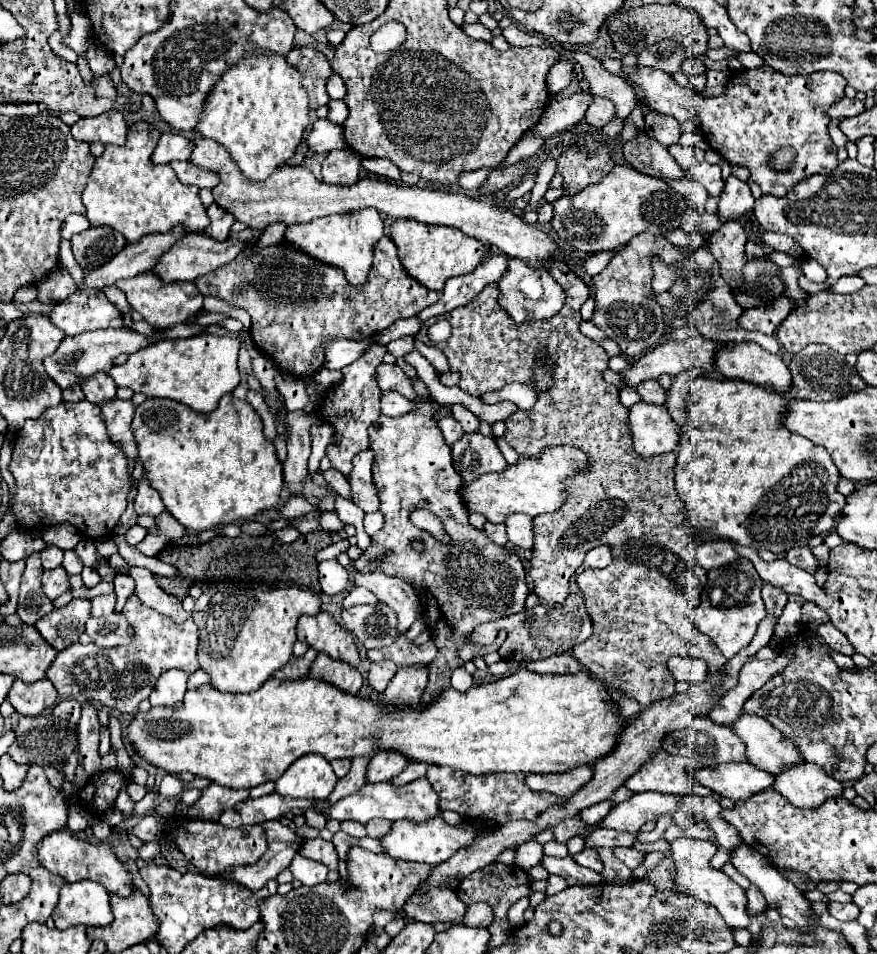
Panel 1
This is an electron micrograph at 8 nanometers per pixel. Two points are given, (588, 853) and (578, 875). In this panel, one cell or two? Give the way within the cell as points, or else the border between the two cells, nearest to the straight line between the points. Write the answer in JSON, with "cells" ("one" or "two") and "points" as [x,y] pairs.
{"cells":"two","points":[[573,857],[580,865],[583,865],[584,867],[587,867],[588,869],[591,869],[592,871],[601,874]]}

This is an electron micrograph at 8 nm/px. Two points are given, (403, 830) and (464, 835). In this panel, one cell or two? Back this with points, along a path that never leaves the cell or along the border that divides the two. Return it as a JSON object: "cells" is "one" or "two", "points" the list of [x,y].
{"cells":"one","points":[[452,832]]}

